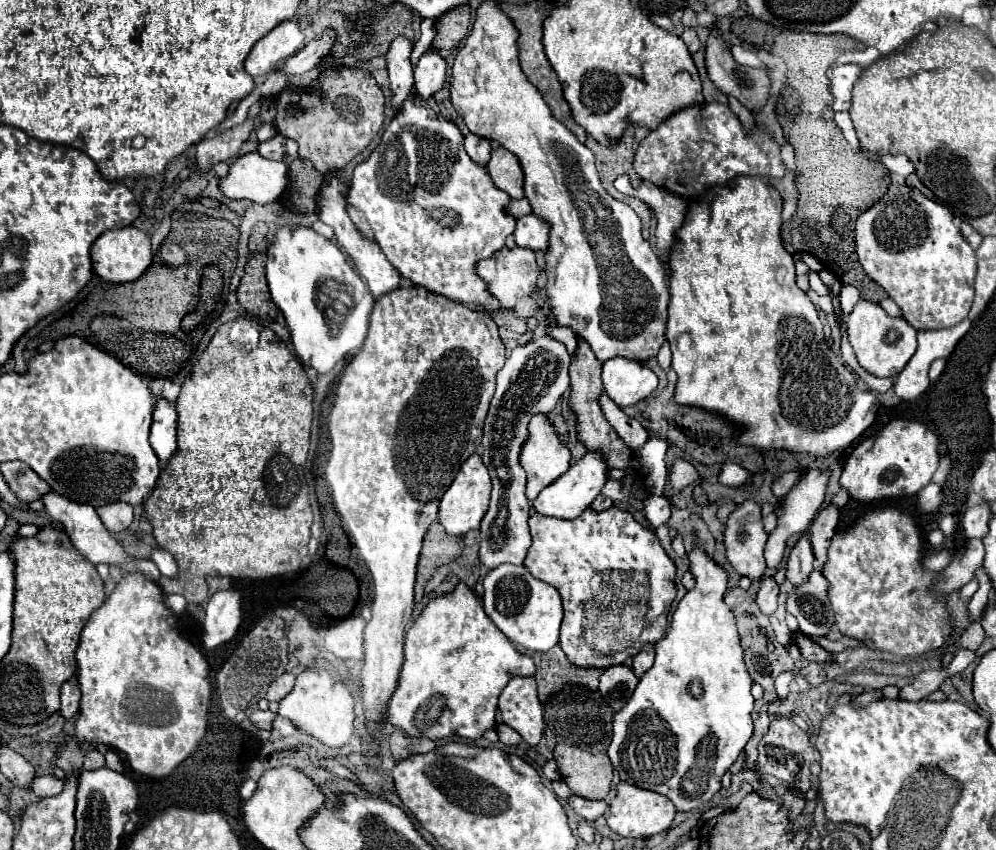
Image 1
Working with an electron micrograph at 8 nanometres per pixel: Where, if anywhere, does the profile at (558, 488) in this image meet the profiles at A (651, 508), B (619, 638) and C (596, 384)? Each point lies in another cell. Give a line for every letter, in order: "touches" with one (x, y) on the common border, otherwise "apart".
A: apart
B: touches (563, 518)
C: touches (604, 456)

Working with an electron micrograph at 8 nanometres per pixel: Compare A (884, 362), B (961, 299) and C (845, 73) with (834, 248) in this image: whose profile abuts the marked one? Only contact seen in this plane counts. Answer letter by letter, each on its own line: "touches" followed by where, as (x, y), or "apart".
A: touches (871, 301)
B: touches (855, 246)
C: touches (829, 86)

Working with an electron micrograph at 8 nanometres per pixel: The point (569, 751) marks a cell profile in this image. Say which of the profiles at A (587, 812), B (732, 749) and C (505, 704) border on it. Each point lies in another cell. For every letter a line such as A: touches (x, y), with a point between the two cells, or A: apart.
A: touches (587, 798)
B: touches (609, 743)
C: touches (543, 715)

